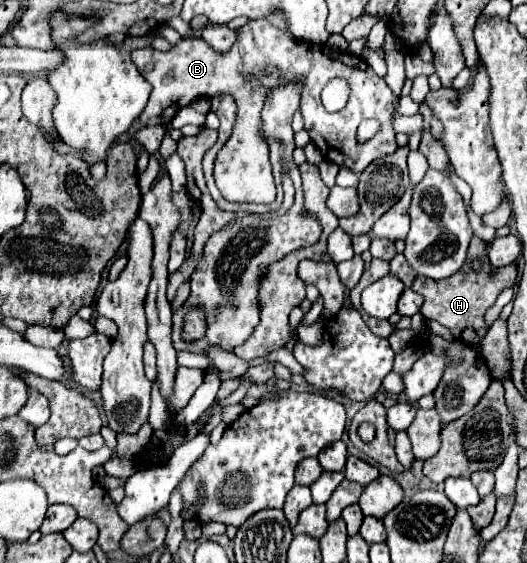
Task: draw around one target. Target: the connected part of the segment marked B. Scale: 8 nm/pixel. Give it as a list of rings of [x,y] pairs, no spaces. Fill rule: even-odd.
[[[250,20],[246,26],[238,28],[238,40],[232,50],[224,56],[212,52],[212,48],[202,38],[184,38],[168,52],[158,52],[154,48],[132,50],[132,62],[140,74],[152,84],[152,94],[148,108],[140,114],[140,126],[168,126],[176,112],[188,106],[196,98],[210,98],[216,94],[232,94],[236,98],[237,119],[230,140],[219,150],[214,162],[213,176],[228,202],[254,202],[272,204],[276,200],[276,188],[272,178],[270,148],[262,134],[262,112],[264,98],[270,88],[302,80],[302,116],[304,130],[310,134],[312,142],[318,146],[326,160],[346,166],[354,172],[362,172],[378,156],[396,150],[396,138],[392,130],[392,112],[396,110],[396,96],[376,72],[350,52],[334,52],[324,44],[310,44],[304,40],[294,40],[292,36],[280,32],[266,20]],[[332,78],[344,78],[350,84],[348,104],[340,112],[328,112],[322,106],[320,92]],[[376,118],[382,128],[380,134],[368,142],[358,142],[356,128],[362,120]]]

